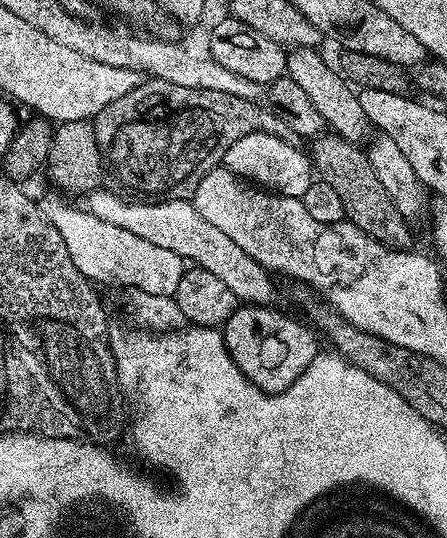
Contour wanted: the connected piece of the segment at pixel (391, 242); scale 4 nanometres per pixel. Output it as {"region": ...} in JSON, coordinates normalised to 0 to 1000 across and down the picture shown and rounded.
{"region":[[[752,249],[711,251],[700,264],[698,310],[707,325],[729,335],[740,353],[749,353],[749,361],[758,361],[772,392],[770,407],[803,420],[812,435],[857,450],[868,461],[922,463],[926,454],[924,431],[915,426],[922,424],[917,411],[906,409],[893,390],[884,390],[884,375],[875,375],[866,353],[857,353],[857,344],[839,325],[839,316],[830,316],[830,301],[817,290],[817,275]]]}

